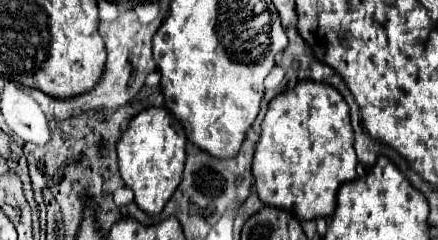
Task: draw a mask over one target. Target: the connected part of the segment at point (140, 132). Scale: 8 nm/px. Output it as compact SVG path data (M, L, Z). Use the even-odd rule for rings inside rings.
M150 107L150 109L140 111L128 123L126 131L120 135L116 143L120 175L126 187L134 191L134 201L144 213L148 215L160 213L166 201L176 191L182 179L184 161L186 161L184 147L186 147L186 135L164 107Z

